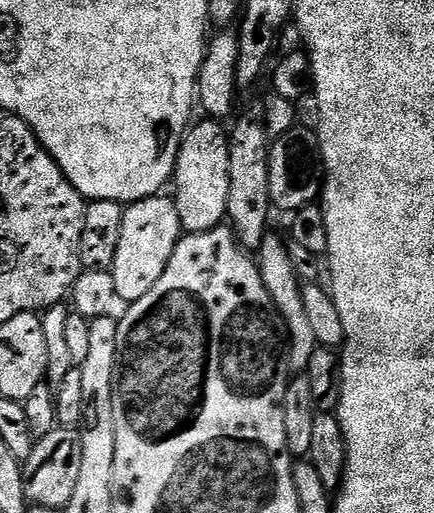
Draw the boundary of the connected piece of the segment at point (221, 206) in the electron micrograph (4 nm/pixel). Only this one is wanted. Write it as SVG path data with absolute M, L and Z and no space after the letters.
M202 118L197 124L198 121L182 137L172 177L172 199L186 234L211 232L227 219L230 138L227 129L213 118Z

